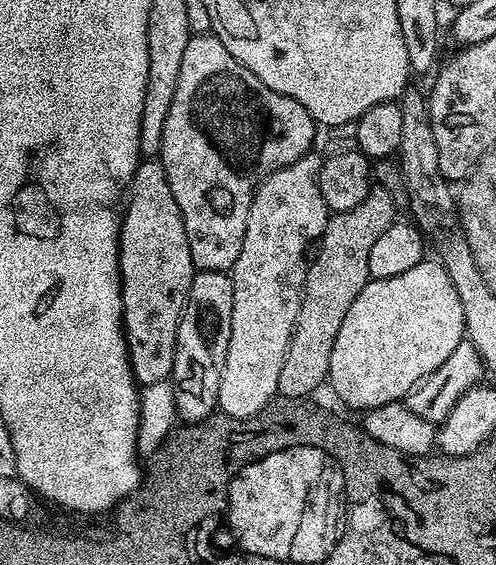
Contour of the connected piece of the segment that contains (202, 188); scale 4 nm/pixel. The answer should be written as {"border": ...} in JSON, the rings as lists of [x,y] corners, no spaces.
{"border":[[[213,33],[191,34],[188,49],[184,49],[184,58],[180,60],[180,77],[176,81],[176,97],[172,97],[172,109],[168,109],[168,121],[164,121],[160,161],[164,165],[164,173],[168,177],[172,197],[180,209],[180,217],[184,221],[184,233],[188,233],[188,249],[192,253],[192,261],[198,271],[233,272],[236,257],[240,257],[240,245],[244,237],[250,206],[254,200],[255,187],[273,171],[284,169],[288,165],[292,165],[292,161],[307,154],[313,148],[310,146],[314,143],[314,130],[316,130],[314,118],[308,113],[308,109],[304,109],[304,105],[300,105],[300,101],[296,101],[292,97],[284,97],[272,89],[268,89],[268,85],[264,85],[264,81],[260,81],[260,77],[256,77],[256,73],[252,73],[247,67],[240,65],[240,61],[236,61],[236,57],[232,57],[232,53],[228,53],[228,49],[224,49],[224,45],[218,40],[217,35]]]}

